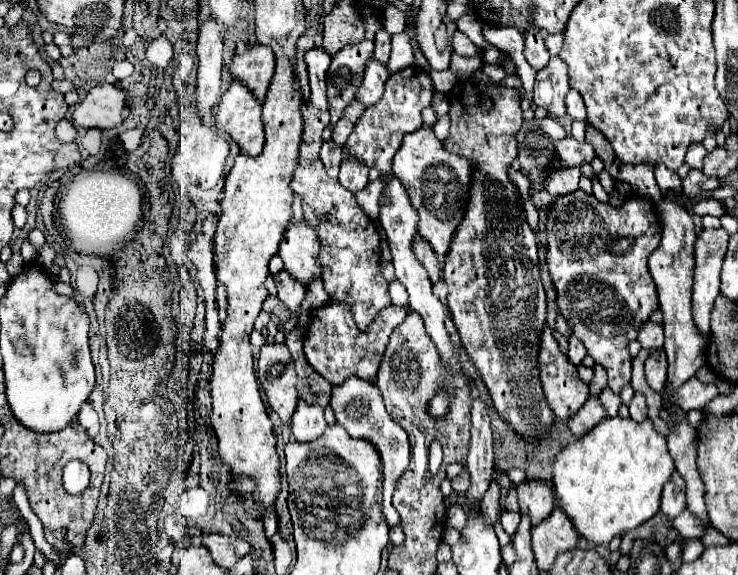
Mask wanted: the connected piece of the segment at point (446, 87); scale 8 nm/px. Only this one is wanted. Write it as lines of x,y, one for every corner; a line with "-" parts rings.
444,69
444,71
432,71
430,77
432,77
432,83
434,83
434,89
440,91
440,93
450,93
452,87
458,83
456,75
454,75
450,69

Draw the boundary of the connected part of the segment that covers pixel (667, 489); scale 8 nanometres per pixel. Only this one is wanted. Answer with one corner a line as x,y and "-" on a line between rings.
672,473
672,477
664,483
662,491
662,507
660,511
668,517
678,517
686,509
686,491
684,491
684,479
678,473

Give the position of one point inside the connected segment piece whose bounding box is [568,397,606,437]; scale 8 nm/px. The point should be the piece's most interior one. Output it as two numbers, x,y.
592,413

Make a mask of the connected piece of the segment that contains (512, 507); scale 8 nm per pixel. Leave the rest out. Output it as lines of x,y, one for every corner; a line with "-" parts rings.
510,487
508,495
500,499
500,507
504,511
518,511
518,501
516,501
516,487

